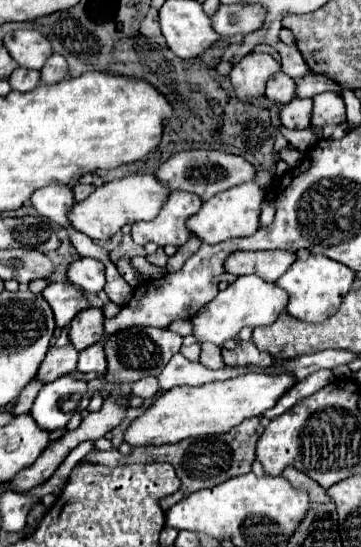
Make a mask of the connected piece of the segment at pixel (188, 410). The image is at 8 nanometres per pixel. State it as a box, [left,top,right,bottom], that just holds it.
[125,374,295,446]

